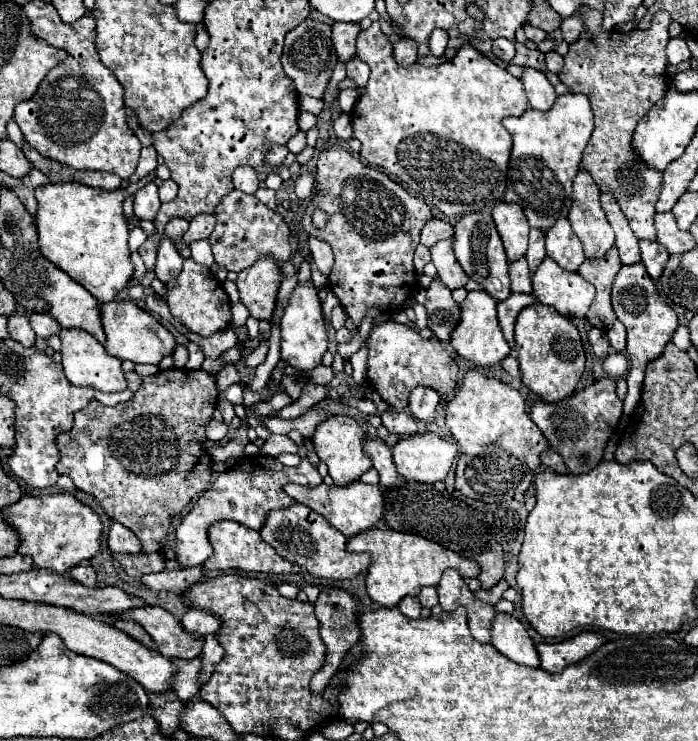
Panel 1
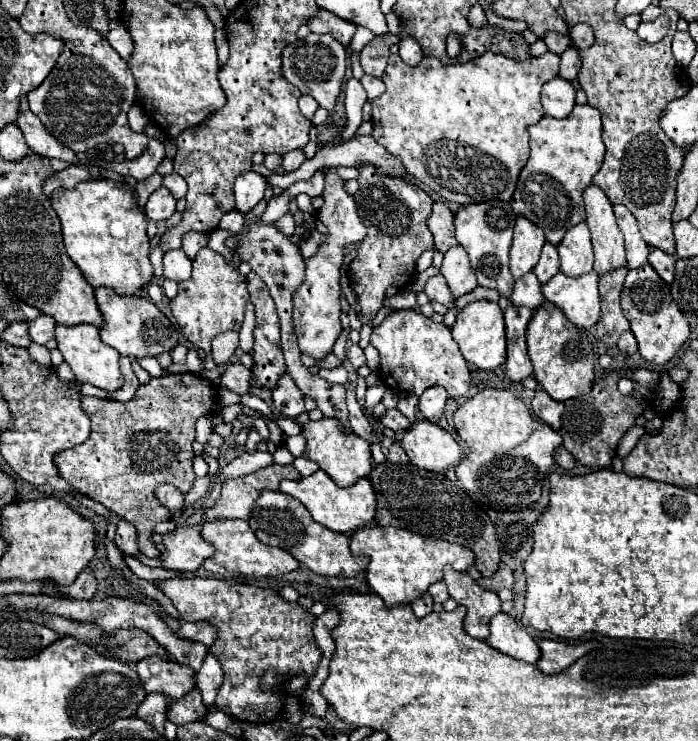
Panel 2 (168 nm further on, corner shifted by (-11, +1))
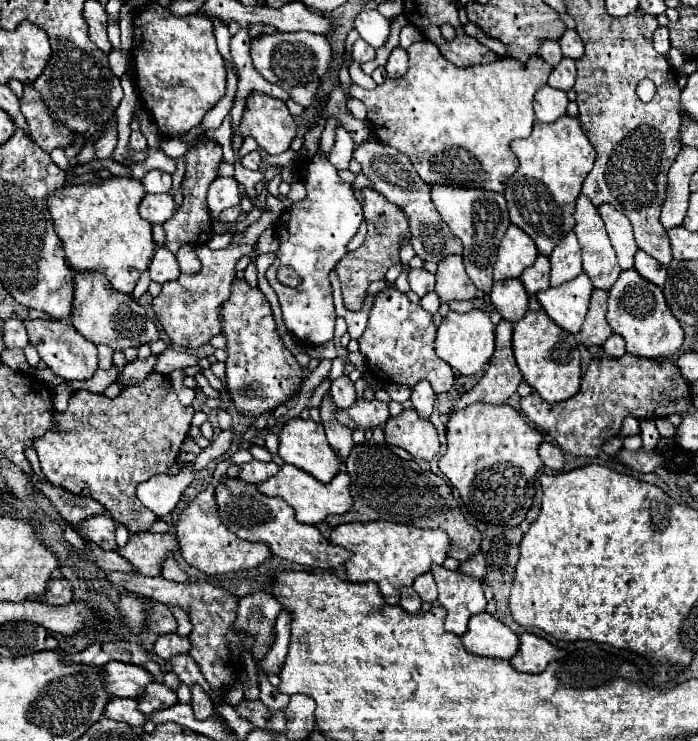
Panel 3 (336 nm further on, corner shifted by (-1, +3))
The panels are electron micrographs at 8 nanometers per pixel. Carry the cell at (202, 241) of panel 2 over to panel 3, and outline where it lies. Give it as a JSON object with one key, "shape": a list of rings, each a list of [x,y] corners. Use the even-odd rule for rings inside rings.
{"shape":[[[181,245],[181,249],[177,251],[177,261],[179,261],[181,273],[197,273],[201,269],[201,263],[195,255],[193,245]]]}

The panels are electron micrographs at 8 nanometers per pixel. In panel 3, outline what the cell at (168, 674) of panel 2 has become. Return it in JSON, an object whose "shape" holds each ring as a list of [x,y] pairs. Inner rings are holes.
{"shape":[[[111,661],[109,665],[105,665],[105,683],[107,683],[107,691],[109,695],[115,697],[133,697],[139,699],[147,685],[153,683],[153,675],[147,669],[141,669],[137,665],[129,665],[129,663],[119,663],[119,661]]]}

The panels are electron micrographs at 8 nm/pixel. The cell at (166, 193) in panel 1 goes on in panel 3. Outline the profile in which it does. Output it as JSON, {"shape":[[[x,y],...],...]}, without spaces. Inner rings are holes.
{"shape":[[[149,171],[141,179],[147,193],[169,193],[171,191],[171,175],[163,171]]]}

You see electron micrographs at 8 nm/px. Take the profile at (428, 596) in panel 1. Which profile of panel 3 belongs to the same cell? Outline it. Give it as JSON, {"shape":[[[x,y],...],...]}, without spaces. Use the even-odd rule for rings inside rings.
{"shape":[[[431,573],[419,575],[413,583],[413,589],[423,597],[423,601],[433,603],[437,599],[437,585],[435,585],[435,579],[433,579]]]}

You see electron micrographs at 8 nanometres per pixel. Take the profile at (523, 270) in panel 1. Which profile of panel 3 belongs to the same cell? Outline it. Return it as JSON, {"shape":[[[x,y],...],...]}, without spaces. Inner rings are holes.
{"shape":[[[521,279],[497,281],[491,289],[491,301],[503,319],[515,323],[527,313],[527,293]]]}

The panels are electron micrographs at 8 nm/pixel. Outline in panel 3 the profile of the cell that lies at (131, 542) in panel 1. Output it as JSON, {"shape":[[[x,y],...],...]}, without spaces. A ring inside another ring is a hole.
{"shape":[[[95,515],[87,521],[81,523],[81,533],[85,539],[93,541],[95,545],[99,545],[105,551],[113,551],[117,549],[115,543],[115,523],[111,517],[107,515]]]}

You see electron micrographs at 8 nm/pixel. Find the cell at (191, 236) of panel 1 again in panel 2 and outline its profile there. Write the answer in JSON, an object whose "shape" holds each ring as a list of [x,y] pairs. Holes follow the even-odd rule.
{"shape":[[[229,211],[227,215],[223,215],[223,219],[219,223],[219,229],[231,231],[231,233],[239,233],[241,227],[243,227],[243,215],[239,211]]]}

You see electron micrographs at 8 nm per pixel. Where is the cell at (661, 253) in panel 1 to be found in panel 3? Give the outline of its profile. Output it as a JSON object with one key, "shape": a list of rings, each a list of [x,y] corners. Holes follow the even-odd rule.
{"shape":[[[637,251],[637,255],[635,255],[635,265],[633,265],[633,267],[635,267],[647,281],[663,287],[665,277],[667,277],[667,269],[665,269],[661,263],[657,263],[653,257],[649,257],[645,251]]]}

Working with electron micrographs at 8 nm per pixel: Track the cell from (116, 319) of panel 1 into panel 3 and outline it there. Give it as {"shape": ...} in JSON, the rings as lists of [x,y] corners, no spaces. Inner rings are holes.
{"shape":[[[75,273],[75,299],[71,323],[73,327],[95,345],[109,345],[115,351],[123,351],[127,347],[141,347],[145,343],[153,343],[159,339],[159,329],[155,321],[147,315],[145,307],[141,307],[131,295],[123,295],[111,289],[109,281],[101,273]]]}

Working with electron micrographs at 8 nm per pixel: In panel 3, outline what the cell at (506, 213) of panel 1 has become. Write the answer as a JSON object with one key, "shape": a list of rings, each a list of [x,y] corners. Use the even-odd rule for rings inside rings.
{"shape":[[[509,225],[507,233],[499,245],[497,255],[499,255],[499,259],[495,263],[493,277],[495,277],[495,281],[501,281],[501,279],[521,277],[523,269],[531,267],[539,253],[537,253],[533,239],[523,229]]]}

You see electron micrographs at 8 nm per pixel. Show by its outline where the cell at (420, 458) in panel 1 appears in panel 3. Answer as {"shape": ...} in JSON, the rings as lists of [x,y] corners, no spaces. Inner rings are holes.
{"shape":[[[405,409],[399,417],[391,417],[383,431],[389,445],[403,447],[417,459],[431,461],[439,453],[441,445],[435,425],[421,419],[415,409]]]}

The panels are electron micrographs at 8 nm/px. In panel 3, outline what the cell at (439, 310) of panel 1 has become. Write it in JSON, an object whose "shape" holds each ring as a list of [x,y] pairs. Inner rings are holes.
{"shape":[[[411,269],[409,271],[409,285],[419,297],[423,297],[423,295],[433,291],[435,277],[429,271],[425,271],[425,269]]]}

